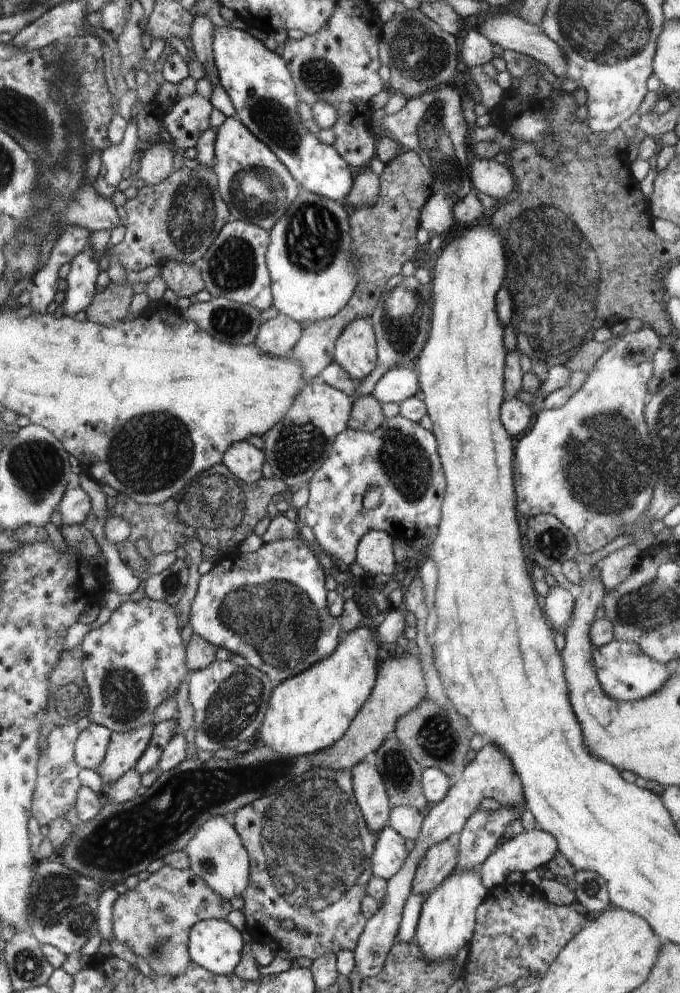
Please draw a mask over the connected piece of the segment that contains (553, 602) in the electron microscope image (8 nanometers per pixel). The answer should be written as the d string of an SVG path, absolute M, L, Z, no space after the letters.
M557 584L544 597L544 614L553 630L561 630L575 609L575 592Z

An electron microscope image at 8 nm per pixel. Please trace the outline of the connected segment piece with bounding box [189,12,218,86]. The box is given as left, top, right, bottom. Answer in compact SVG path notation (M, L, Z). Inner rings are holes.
M197 12L193 15L190 37L192 38L192 48L198 54L198 59L207 70L206 79L213 86L218 83L215 70L215 60L213 55L213 38L216 26L208 19L206 13Z

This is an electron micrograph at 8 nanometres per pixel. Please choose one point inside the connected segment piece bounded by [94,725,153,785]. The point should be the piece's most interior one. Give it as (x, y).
(125, 749)

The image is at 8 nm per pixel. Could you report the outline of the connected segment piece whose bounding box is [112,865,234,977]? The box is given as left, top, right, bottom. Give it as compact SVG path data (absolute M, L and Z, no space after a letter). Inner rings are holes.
M164 865L160 870L150 873L146 880L140 881L136 888L128 889L116 898L112 906L113 934L118 942L126 944L137 957L144 958L155 973L177 977L186 972L191 961L188 952L189 932L194 924L206 919L226 919L232 910L230 901L217 895L194 871Z

